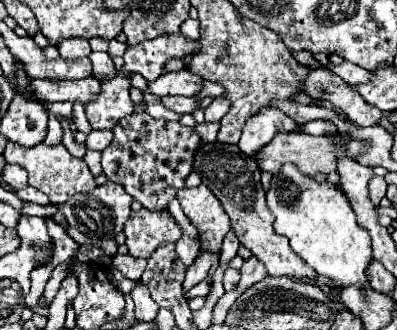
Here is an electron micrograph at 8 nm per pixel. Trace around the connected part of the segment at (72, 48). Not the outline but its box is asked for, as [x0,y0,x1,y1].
[57,39,91,59]

